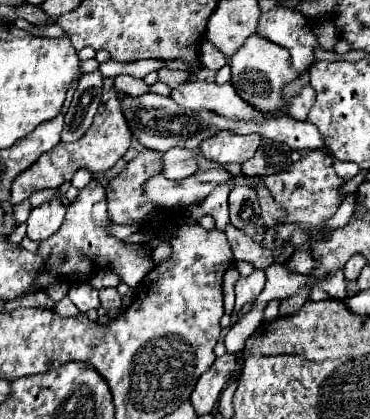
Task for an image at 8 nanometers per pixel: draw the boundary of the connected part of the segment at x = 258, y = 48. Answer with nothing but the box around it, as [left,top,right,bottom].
[229,34,315,120]

